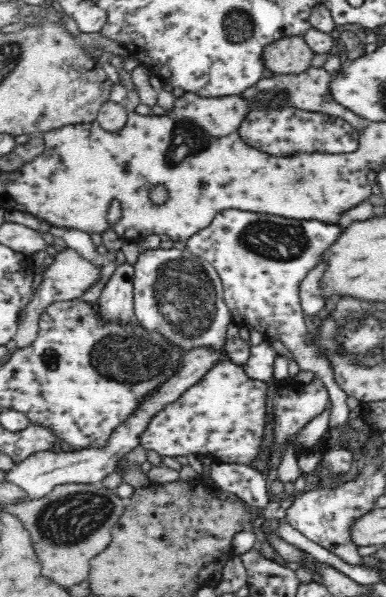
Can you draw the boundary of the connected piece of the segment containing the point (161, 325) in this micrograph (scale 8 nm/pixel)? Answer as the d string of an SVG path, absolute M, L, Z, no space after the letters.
M175 247L155 250L147 249L138 256L133 270L134 313L136 320L149 331L159 331L167 341L183 347L183 351L195 347L220 349L226 341L227 325L232 322L229 307L224 301L221 277L210 262L187 249Z

